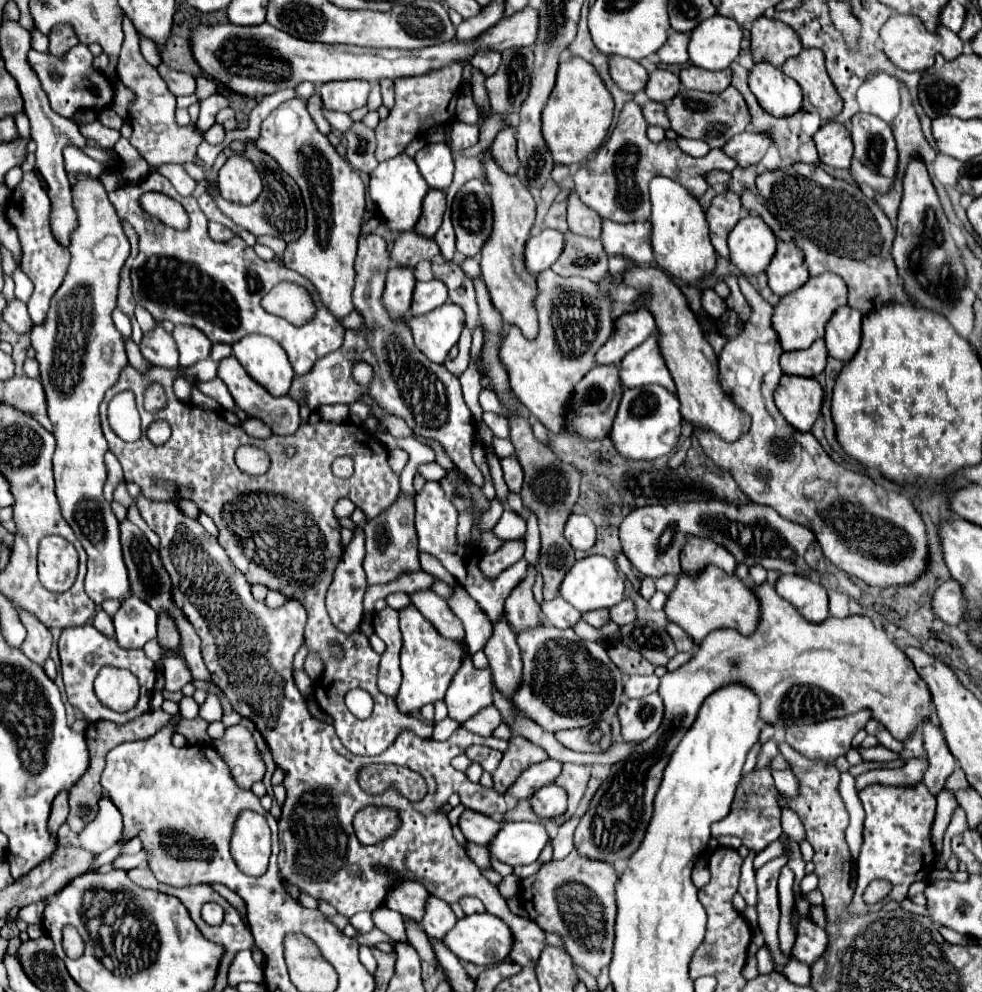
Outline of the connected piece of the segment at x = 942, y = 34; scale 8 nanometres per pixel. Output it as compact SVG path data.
M894 15L894 17L890 17L884 23L884 27L880 29L880 39L884 41L882 49L884 49L886 57L898 69L904 69L904 71L924 71L924 69L932 67L932 61L938 53L942 53L946 61L952 61L964 49L964 43L960 41L960 37L956 33L952 33L944 25L938 27L938 33L928 33L924 23L916 15Z

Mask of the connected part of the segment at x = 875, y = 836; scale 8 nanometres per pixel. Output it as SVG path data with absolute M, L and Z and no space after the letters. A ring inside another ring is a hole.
M918 781L916 785L868 785L862 791L858 791L858 797L866 811L864 821L864 843L862 851L858 855L858 887L854 893L854 903L850 905L856 913L868 913L878 911L886 903L884 899L868 905L862 899L864 889L876 881L886 879L892 883L890 899L902 901L906 897L908 887L916 879L926 879L932 871L932 845L930 845L930 823L936 809L936 797L928 791L924 781Z

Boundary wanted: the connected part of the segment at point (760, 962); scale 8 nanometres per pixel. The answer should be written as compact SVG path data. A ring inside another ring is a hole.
M763 945L756 954L757 968L760 975L768 974L774 970L772 956L766 945Z

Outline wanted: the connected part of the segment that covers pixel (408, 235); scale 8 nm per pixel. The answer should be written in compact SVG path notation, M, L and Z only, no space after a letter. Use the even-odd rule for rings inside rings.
M414 231L400 233L390 251L390 259L398 267L408 267L408 269L414 269L420 261L432 261L436 255L440 255L440 249L434 243L434 239L420 237Z

